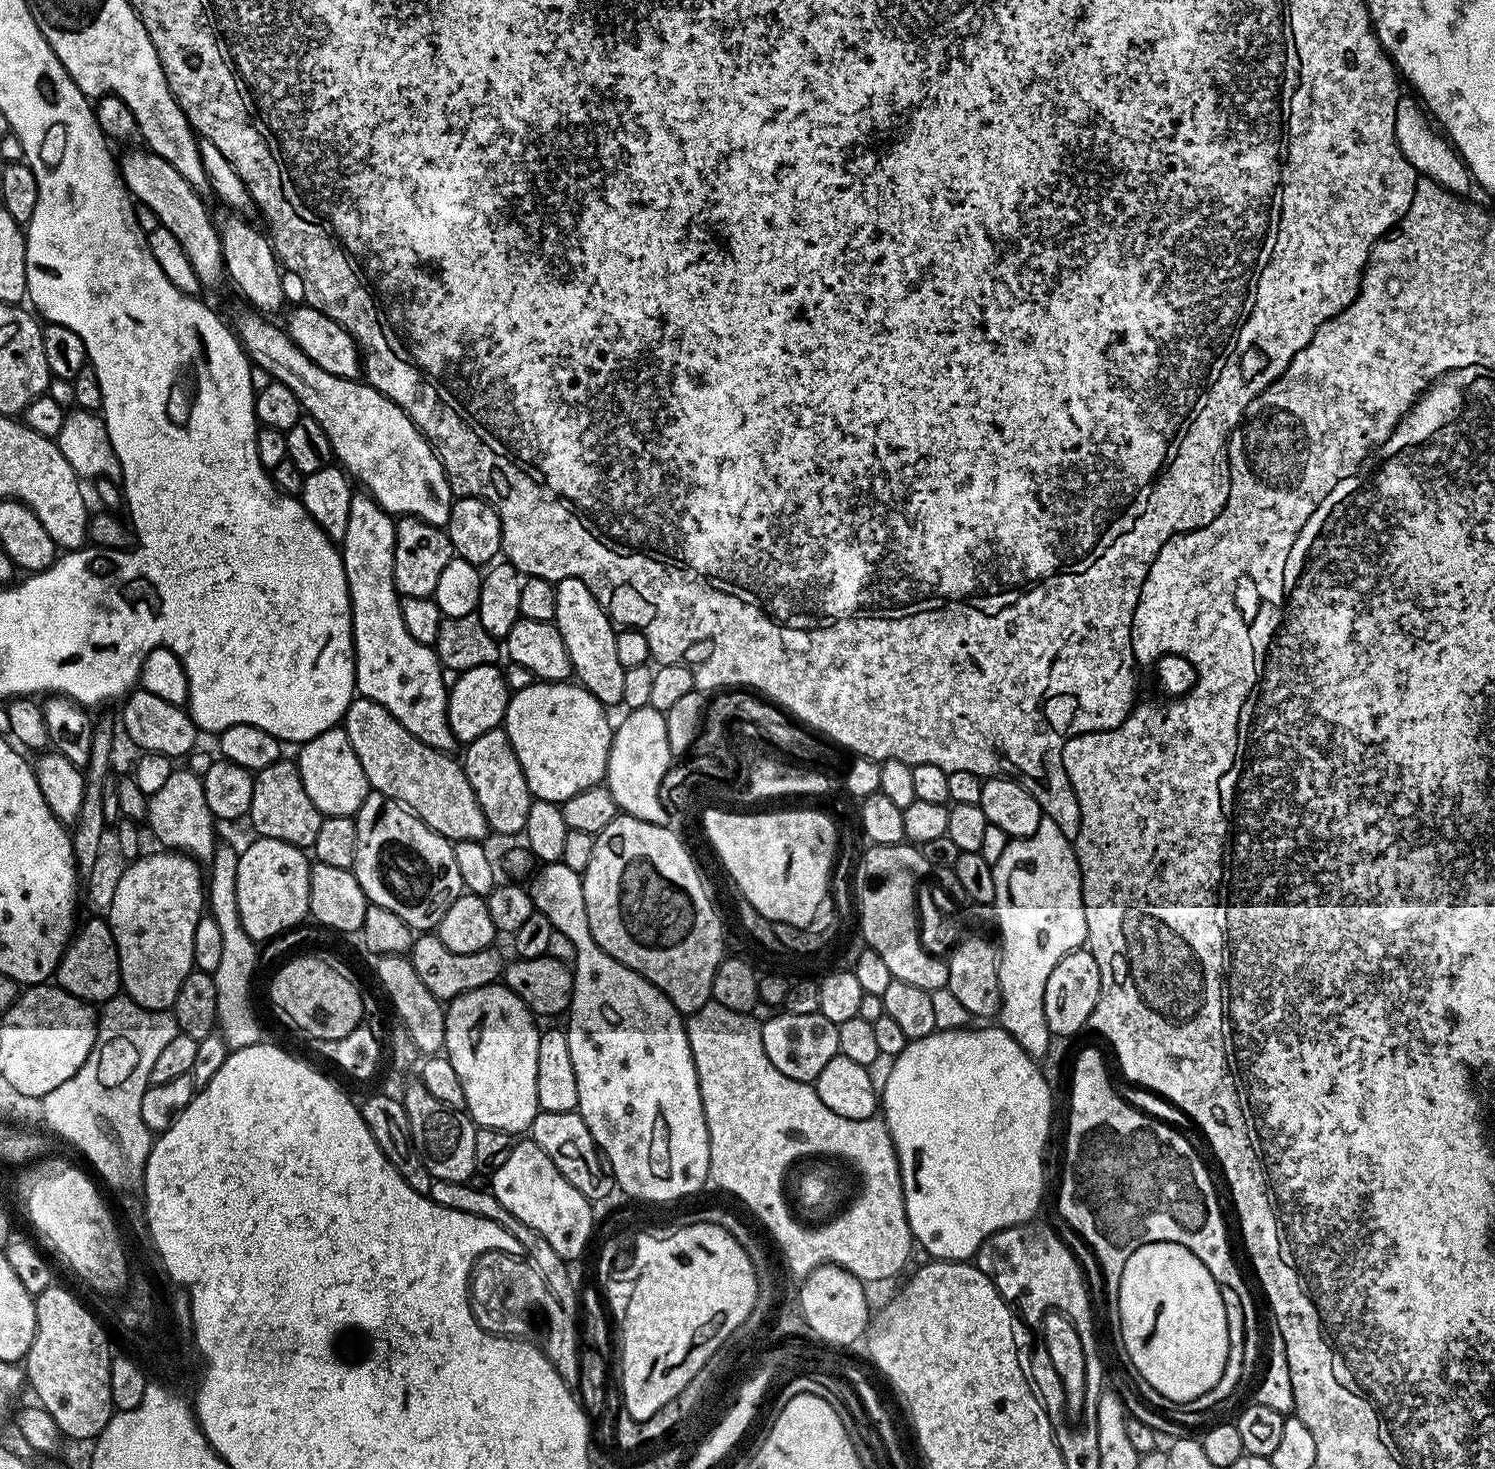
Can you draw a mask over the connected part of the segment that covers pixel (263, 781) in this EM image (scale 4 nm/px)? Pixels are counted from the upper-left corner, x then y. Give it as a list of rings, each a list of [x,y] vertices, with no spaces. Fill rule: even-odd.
[[[282,758],[255,773],[252,781],[254,794],[250,802],[247,819],[252,820],[252,828],[257,837],[265,836],[293,844],[295,848],[311,849],[314,838],[318,838],[318,826],[322,826],[324,816],[310,802],[306,786],[302,786],[299,763]]]

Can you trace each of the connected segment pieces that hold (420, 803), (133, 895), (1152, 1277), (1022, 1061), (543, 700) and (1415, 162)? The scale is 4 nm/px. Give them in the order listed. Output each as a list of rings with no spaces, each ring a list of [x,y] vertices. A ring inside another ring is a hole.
[[[353,699],[344,715],[342,727],[350,738],[350,746],[354,746],[354,754],[358,754],[358,762],[362,762],[371,791],[400,801],[423,824],[430,826],[430,830],[450,841],[483,841],[484,835],[489,835],[482,806],[478,806],[478,798],[474,798],[474,790],[470,790],[463,763],[457,757],[455,760],[455,755],[437,752],[426,746],[426,742],[414,738],[402,722],[395,720],[373,700]]]
[[[159,850],[141,855],[124,869],[114,891],[113,901],[106,910],[106,919],[114,934],[120,959],[120,982],[123,991],[143,1008],[155,1012],[171,1009],[178,998],[178,986],[186,974],[194,971],[194,930],[198,930],[200,917],[206,912],[206,876],[193,857],[175,850]]]
[[[1152,1244],[1152,1248],[1141,1248],[1136,1257],[1129,1261],[1128,1268],[1125,1268],[1125,1278],[1119,1287],[1119,1295],[1114,1299],[1114,1305],[1120,1311],[1118,1327],[1123,1355],[1128,1356],[1134,1366],[1138,1366],[1138,1374],[1142,1374],[1142,1378],[1146,1378],[1146,1382],[1150,1382],[1150,1386],[1154,1386],[1158,1394],[1170,1398],[1176,1404],[1188,1404],[1191,1400],[1200,1400],[1210,1390],[1214,1390],[1218,1378],[1222,1378],[1222,1370],[1226,1370],[1228,1357],[1224,1340],[1224,1308],[1220,1308],[1220,1296],[1216,1296],[1216,1288],[1212,1288],[1208,1272],[1204,1272],[1204,1268],[1200,1268],[1200,1264],[1196,1264],[1196,1260],[1192,1260],[1192,1256],[1184,1252],[1184,1248],[1172,1248],[1172,1244]]]
[[[969,1026],[967,1028],[949,1028],[947,1030],[937,1030],[931,1032],[926,1038],[918,1038],[917,1040],[909,1040],[906,1050],[902,1050],[902,1054],[898,1054],[891,1061],[892,1069],[888,1072],[888,1077],[885,1078],[884,1084],[882,1080],[882,1119],[888,1133],[892,1139],[892,1145],[896,1151],[896,1158],[898,1166],[900,1167],[900,1177],[902,1178],[902,1190],[904,1191],[904,1210],[902,1213],[903,1219],[910,1226],[912,1231],[912,1239],[917,1245],[920,1244],[929,1252],[929,1257],[938,1260],[959,1260],[961,1262],[968,1262],[975,1257],[976,1251],[982,1246],[982,1242],[986,1238],[990,1238],[995,1232],[1000,1232],[1004,1228],[1012,1228],[1015,1224],[1026,1224],[1033,1219],[1032,1216],[1040,1208],[1040,1199],[1044,1196],[1044,1147],[1048,1144],[1048,1127],[1052,1124],[1052,1092],[1048,1089],[1048,1080],[1040,1073],[1040,1068],[1035,1059],[1029,1056],[1026,1050],[1022,1050],[1020,1043],[1015,1040],[1009,1032],[1004,1031],[999,1026],[993,1028],[975,1028]]]
[[[534,682],[530,686],[526,686],[526,690],[518,690],[517,692],[511,693],[502,727],[508,733],[510,742],[514,746],[514,754],[518,754],[518,762],[526,774],[528,789],[531,790],[535,799],[563,802],[566,798],[578,794],[578,790],[586,790],[590,786],[599,784],[605,779],[608,770],[608,755],[610,754],[610,746],[612,745],[614,724],[613,721],[608,721],[608,716],[604,712],[607,712],[605,705],[600,704],[598,698],[594,698],[594,694],[590,694],[576,682]]]
[[[1408,94],[1401,95],[1394,114],[1396,145],[1402,150],[1406,162],[1410,162],[1410,166],[1414,166],[1414,170],[1423,179],[1438,182],[1438,186],[1442,186],[1447,192],[1454,193],[1455,196],[1467,197],[1468,191],[1474,188],[1472,173],[1464,165],[1464,160],[1459,152],[1453,148],[1452,141],[1434,127],[1433,121],[1430,119],[1429,113],[1422,107],[1421,101],[1409,96]]]

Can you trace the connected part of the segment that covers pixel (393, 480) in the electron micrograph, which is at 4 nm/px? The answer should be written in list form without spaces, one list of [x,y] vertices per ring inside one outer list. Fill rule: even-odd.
[[[251,306],[236,308],[230,316],[230,327],[244,347],[244,352],[257,369],[265,372],[265,377],[282,382],[282,386],[290,386],[294,398],[298,398],[301,409],[326,430],[326,438],[330,438],[333,457],[339,467],[348,473],[353,481],[360,480],[359,487],[367,492],[393,517],[417,516],[428,524],[447,525],[448,515],[452,509],[452,487],[448,485],[448,474],[437,456],[435,448],[426,439],[416,423],[397,406],[386,394],[357,378],[347,380],[334,374],[326,374],[322,366],[310,362],[299,346],[288,337],[287,331],[276,324],[271,324],[267,315],[261,314]]]

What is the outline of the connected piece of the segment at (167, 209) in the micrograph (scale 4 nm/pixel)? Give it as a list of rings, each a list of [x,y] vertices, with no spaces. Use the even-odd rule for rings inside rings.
[[[140,150],[125,151],[128,153],[124,157],[121,155],[118,160],[118,171],[128,188],[129,196],[136,204],[150,206],[150,210],[158,214],[160,227],[170,230],[170,234],[178,238],[182,250],[186,250],[186,258],[190,258],[190,266],[194,266],[194,274],[198,274],[201,289],[216,288],[220,283],[225,283],[220,234],[217,225],[212,225],[212,216],[204,205],[205,197],[195,192],[190,182],[186,182],[186,178],[182,178],[182,174],[178,174],[178,170],[174,170],[166,158],[151,150],[136,151]]]

